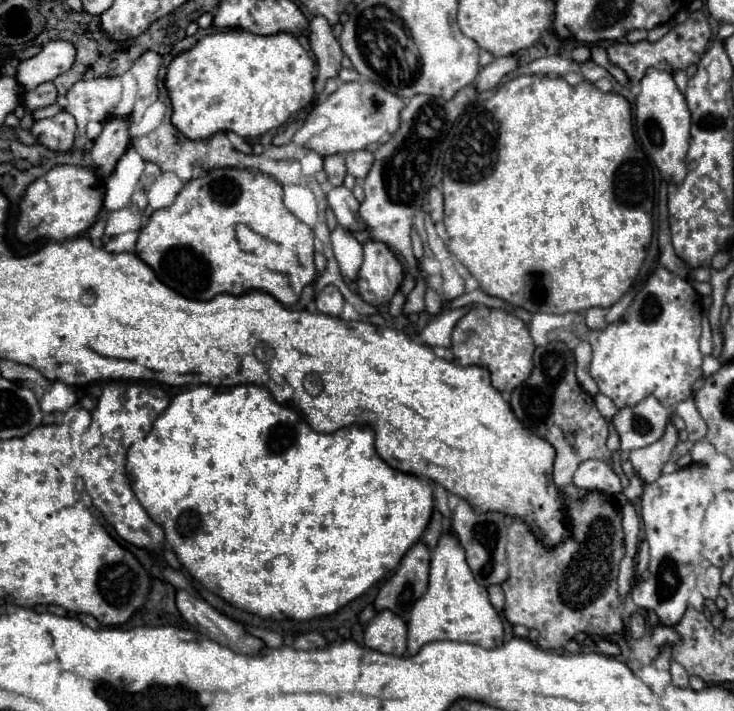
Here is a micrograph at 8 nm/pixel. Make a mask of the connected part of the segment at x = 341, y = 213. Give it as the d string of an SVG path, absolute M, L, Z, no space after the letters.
M335 186L327 194L327 202L329 202L331 210L337 216L337 222L343 228L347 228L347 230L359 230L359 228L363 228L363 222L357 216L359 202L355 200L355 196L353 196L351 190L347 190L345 186Z

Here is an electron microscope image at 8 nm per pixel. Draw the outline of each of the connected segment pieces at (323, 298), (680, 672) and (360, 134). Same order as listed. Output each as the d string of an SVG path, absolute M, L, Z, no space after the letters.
M325 286L315 296L315 306L319 312L323 312L327 316L339 316L343 310L343 296L335 286Z
M677 662L671 664L671 678L673 678L673 684L679 686L679 688L687 688L689 686L687 670L681 664L677 664Z
M371 80L341 84L337 92L329 94L311 112L311 120L329 118L329 124L319 134L315 134L305 144L305 148L311 148L319 152L321 156L329 156L337 152L353 152L353 150L375 152L399 130L399 114L403 108L405 108L405 102L401 96L391 94L385 88L379 88Z

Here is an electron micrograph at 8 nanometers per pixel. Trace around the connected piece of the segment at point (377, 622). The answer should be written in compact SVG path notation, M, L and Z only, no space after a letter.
M379 612L365 628L363 644L371 650L403 656L405 654L405 638L407 638L407 626L405 622L395 616L393 612Z

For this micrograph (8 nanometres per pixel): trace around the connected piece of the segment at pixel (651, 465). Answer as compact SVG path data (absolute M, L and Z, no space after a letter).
M671 414L663 438L659 438L655 444L651 444L647 448L639 448L639 450L631 452L631 464L639 472L641 480L651 482L651 480L655 480L655 476L661 474L663 464L671 458L671 452L677 446L677 440L679 440L677 434L683 426L685 426L683 420L677 414Z

